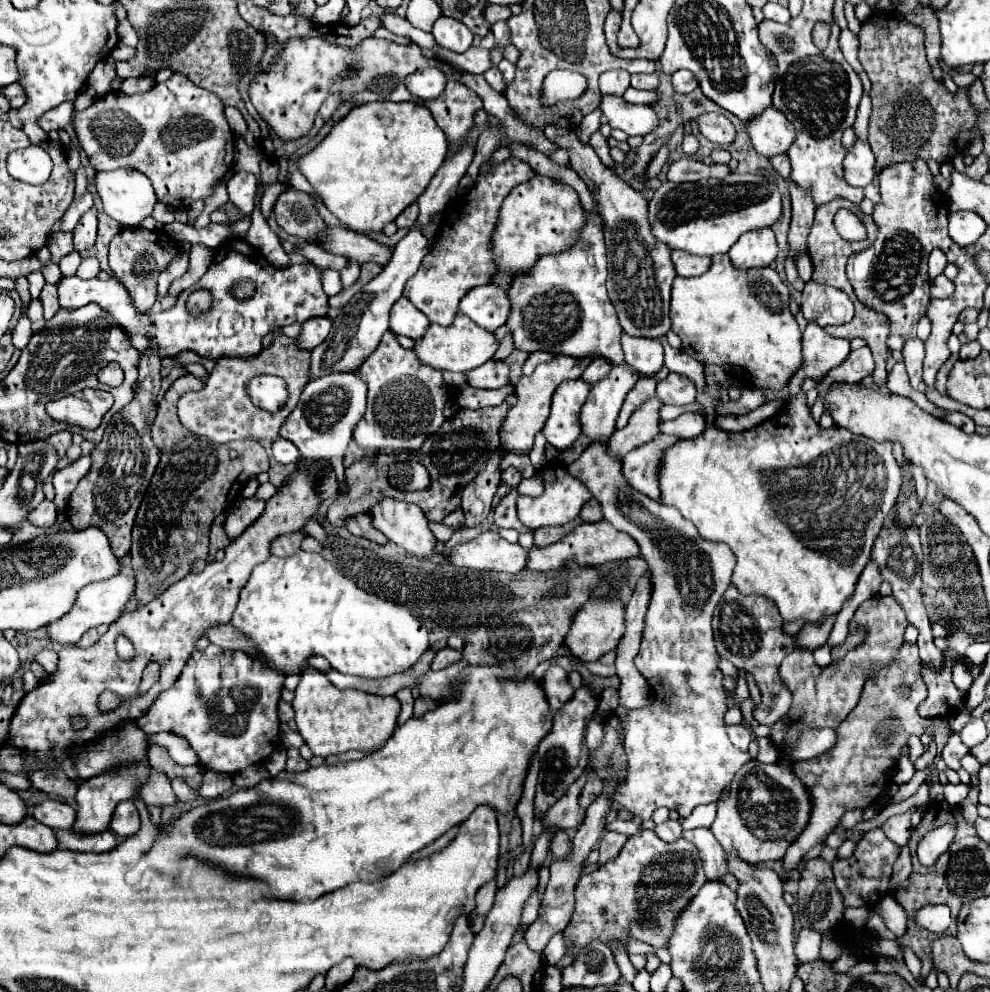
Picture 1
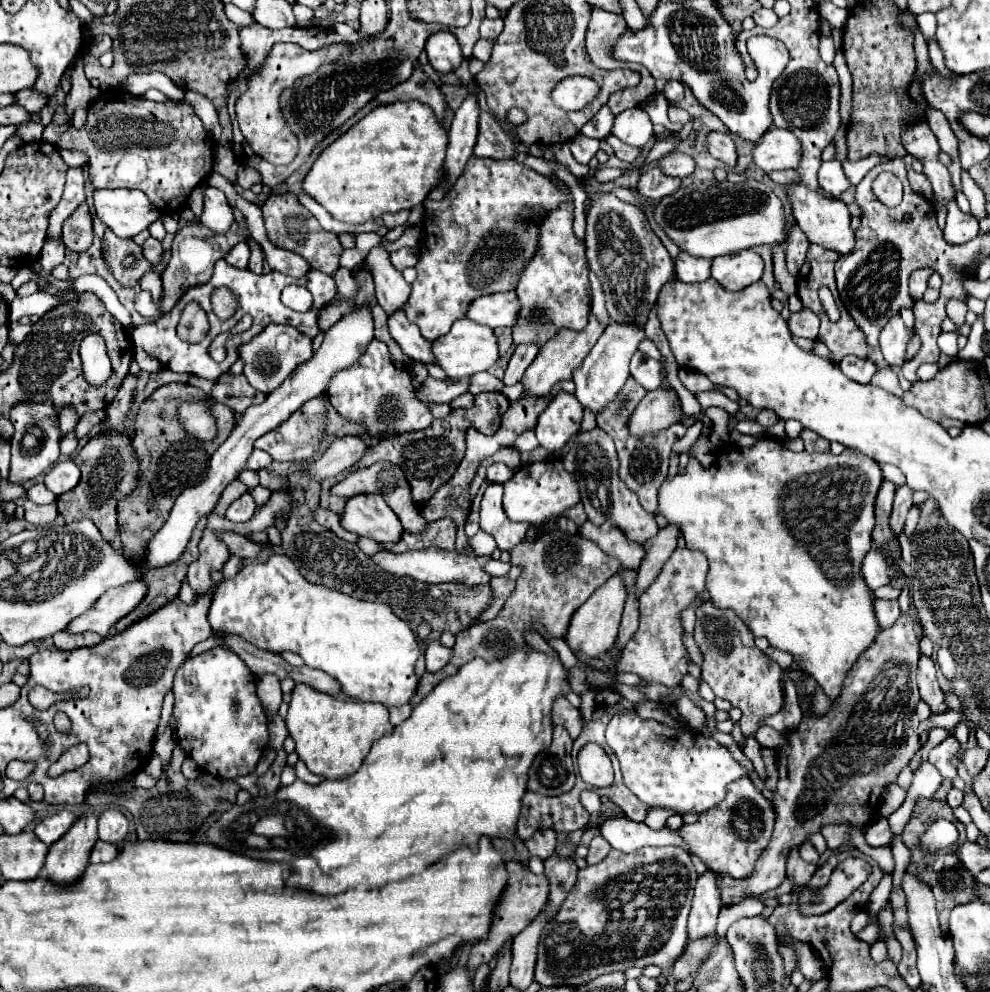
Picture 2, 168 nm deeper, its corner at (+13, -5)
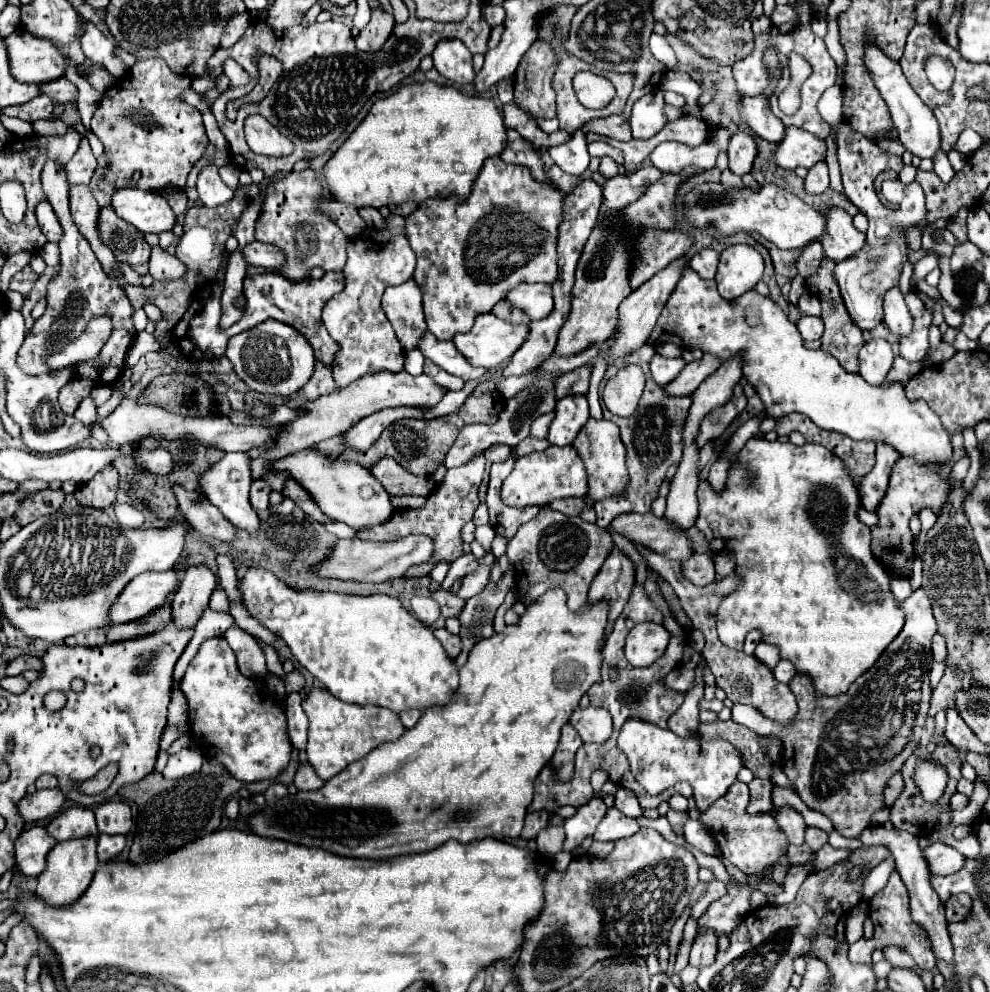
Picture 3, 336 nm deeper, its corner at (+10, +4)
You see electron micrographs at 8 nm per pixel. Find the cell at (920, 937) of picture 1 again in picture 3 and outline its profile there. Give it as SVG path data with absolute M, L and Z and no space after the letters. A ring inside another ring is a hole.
M957 894L947 902L947 906L949 906L949 922L959 922L971 910L971 900L967 894Z

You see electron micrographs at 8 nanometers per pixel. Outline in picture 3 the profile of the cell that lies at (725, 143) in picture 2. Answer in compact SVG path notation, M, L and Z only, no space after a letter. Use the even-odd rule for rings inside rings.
M735 132L729 142L729 170L737 176L749 174L757 158L757 144L749 132Z

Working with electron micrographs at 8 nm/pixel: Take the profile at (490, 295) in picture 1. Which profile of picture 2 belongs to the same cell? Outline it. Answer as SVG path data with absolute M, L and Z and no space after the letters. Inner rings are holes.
M514 291L492 293L472 301L472 305L468 305L466 309L466 317L490 329L512 327L516 323L518 309L520 309L520 303Z

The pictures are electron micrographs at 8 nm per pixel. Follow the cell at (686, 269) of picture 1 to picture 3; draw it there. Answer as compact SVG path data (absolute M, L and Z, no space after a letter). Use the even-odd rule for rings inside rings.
M705 248L705 250L697 252L697 254L691 258L689 266L691 266L703 280L715 278L715 272L717 272L717 270L715 270L715 250Z

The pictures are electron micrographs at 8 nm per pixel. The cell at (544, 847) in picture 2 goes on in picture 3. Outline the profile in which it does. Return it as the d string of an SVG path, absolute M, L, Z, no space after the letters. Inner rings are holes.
M537 810L537 812L527 812L525 816L525 826L523 826L523 832L521 832L521 838L525 840L531 840L539 834L539 830L547 828L549 824L549 814L545 810Z

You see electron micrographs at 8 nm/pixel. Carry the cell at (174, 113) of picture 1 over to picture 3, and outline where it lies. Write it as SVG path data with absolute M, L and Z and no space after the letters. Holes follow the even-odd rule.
M149 58L149 60L135 62L135 66L131 66L129 74L119 78L115 82L115 86L103 94L95 114L91 118L91 132L99 136L99 140L105 146L105 154L109 156L109 166L107 166L109 172L105 174L105 180L113 188L127 186L131 182L133 174L139 174L137 186L141 190L185 188L187 174L191 172L193 164L201 158L201 154L205 152L207 142L209 142L205 128L203 128L201 114L193 106L183 102L183 98L181 98L181 92L189 86L191 86L191 78L179 76L161 58Z

